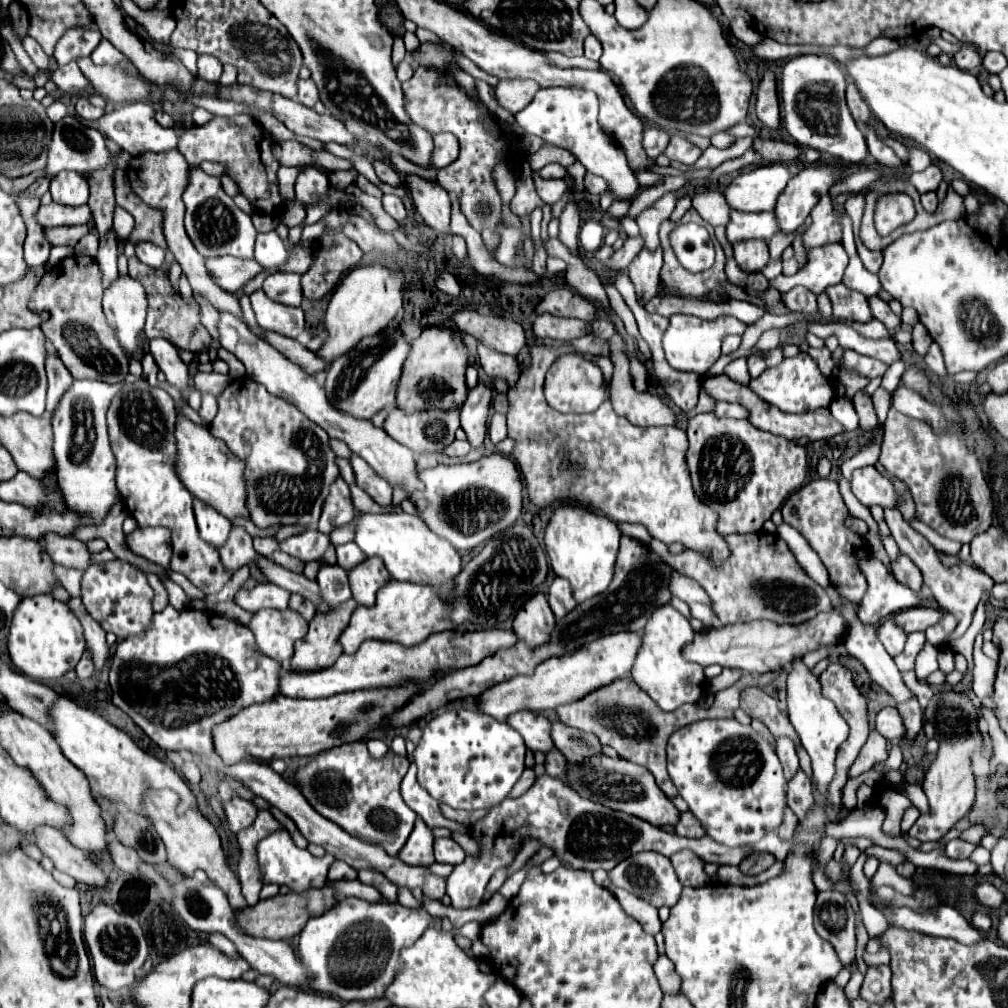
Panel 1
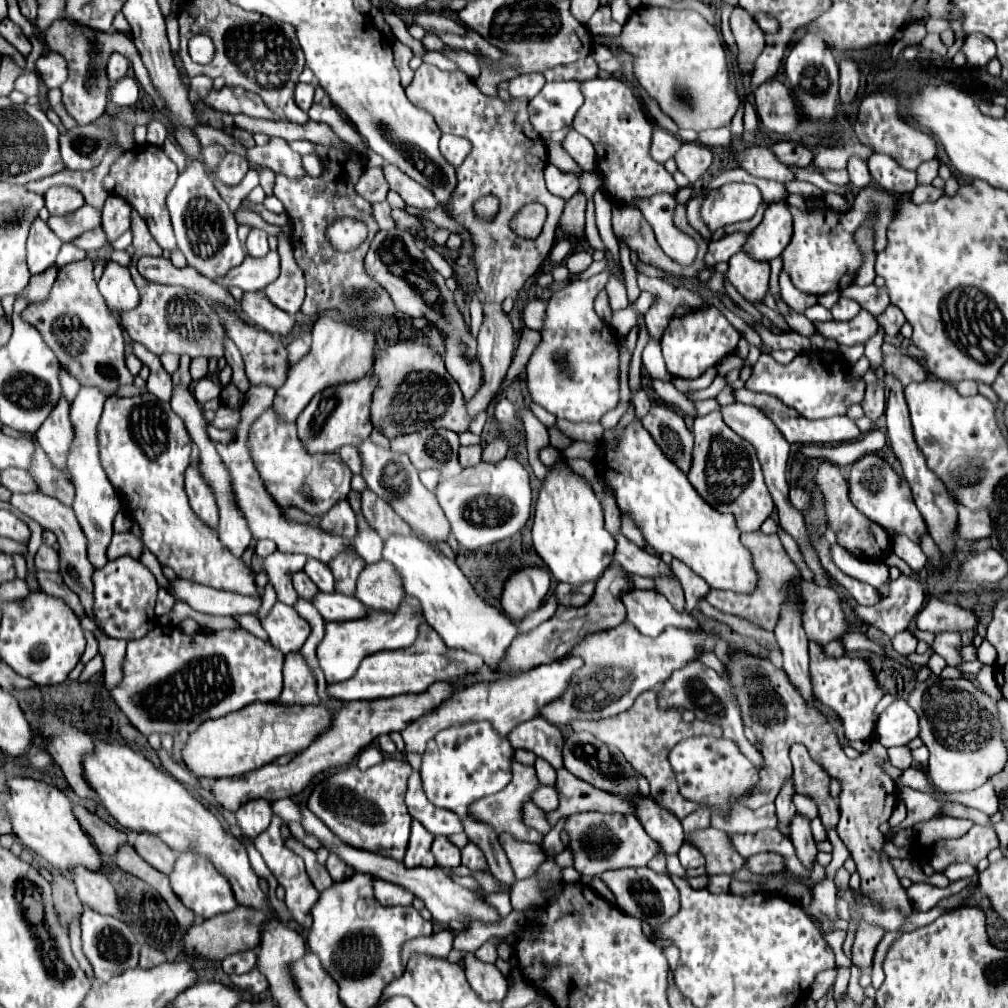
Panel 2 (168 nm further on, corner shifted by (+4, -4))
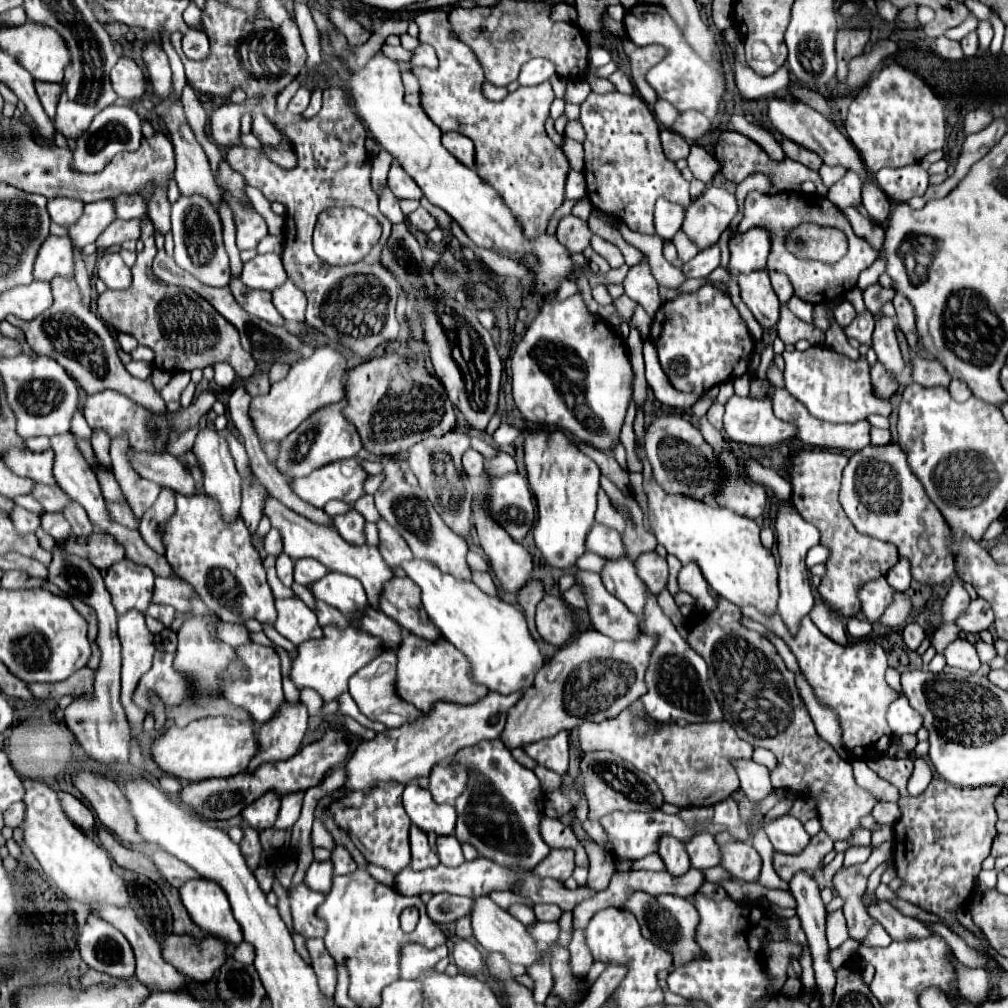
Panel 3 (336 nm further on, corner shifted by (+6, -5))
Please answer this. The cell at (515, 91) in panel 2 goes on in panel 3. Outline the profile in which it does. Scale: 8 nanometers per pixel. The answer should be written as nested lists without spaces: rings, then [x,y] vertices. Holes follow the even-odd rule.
[[[531,59],[521,67],[519,83],[521,85],[539,85],[555,75],[555,65],[549,59]]]

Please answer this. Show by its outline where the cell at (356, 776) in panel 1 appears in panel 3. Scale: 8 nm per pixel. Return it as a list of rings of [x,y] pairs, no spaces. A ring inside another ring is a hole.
[[[379,783],[369,795],[347,793],[343,799],[329,807],[329,815],[335,823],[351,837],[355,847],[365,855],[365,859],[377,867],[383,867],[397,875],[411,863],[409,851],[409,817],[401,805],[403,785]]]

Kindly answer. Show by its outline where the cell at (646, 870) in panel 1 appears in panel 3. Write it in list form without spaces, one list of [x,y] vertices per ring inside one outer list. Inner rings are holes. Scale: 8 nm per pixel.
[[[639,891],[627,899],[627,909],[637,917],[639,925],[641,925],[641,935],[645,939],[649,939],[651,943],[657,943],[663,949],[669,949],[669,953],[673,955],[673,967],[681,967],[681,965],[685,965],[691,959],[701,955],[701,947],[695,941],[697,925],[699,925],[699,913],[683,897],[667,895],[667,893],[653,897],[653,895]]]

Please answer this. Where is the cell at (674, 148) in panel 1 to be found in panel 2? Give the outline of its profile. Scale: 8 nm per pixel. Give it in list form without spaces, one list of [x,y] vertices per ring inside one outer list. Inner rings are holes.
[[[681,144],[681,148],[675,154],[677,168],[689,178],[691,184],[699,180],[699,176],[711,166],[713,154],[709,148],[699,144]]]

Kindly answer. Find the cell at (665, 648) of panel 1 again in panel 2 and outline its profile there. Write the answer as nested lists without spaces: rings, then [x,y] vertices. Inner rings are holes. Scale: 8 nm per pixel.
[[[637,590],[625,594],[625,608],[629,622],[649,636],[657,636],[667,626],[679,626],[681,620],[693,620],[689,614],[679,614],[663,594],[651,590]]]

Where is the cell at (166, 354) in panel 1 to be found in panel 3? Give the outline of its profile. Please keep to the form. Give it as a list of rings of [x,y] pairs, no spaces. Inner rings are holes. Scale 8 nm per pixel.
[[[201,429],[193,449],[203,467],[205,493],[217,497],[223,517],[233,521],[241,507],[241,477],[229,453],[229,443],[217,431]]]

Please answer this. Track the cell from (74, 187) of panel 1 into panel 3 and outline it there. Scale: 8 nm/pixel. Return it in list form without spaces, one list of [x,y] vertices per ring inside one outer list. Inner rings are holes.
[[[55,199],[47,203],[51,219],[61,227],[71,227],[77,223],[77,219],[83,215],[83,201],[75,199]]]

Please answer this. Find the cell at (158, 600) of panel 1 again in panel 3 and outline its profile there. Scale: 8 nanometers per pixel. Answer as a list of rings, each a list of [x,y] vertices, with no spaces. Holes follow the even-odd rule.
[[[149,605],[147,615],[151,615],[157,621],[161,621],[165,627],[169,627],[173,623],[173,619],[175,619],[175,609],[171,609],[167,605]]]

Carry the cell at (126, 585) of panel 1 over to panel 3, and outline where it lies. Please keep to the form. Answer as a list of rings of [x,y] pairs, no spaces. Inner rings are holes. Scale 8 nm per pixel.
[[[125,559],[107,569],[105,585],[113,597],[117,613],[125,613],[133,607],[145,613],[145,609],[151,605],[153,577],[155,575],[145,565],[137,565]]]

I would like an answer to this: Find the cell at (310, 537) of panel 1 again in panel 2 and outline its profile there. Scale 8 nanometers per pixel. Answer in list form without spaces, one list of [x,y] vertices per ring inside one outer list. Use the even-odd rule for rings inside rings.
[[[279,550],[265,558],[265,572],[275,588],[279,602],[287,606],[295,606],[295,602],[299,600],[291,584],[291,574],[303,570],[305,562],[307,562],[305,554],[289,554],[289,552],[279,552]]]

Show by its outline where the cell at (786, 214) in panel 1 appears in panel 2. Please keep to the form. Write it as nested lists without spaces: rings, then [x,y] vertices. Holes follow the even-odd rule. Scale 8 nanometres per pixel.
[[[773,200],[765,210],[763,222],[749,234],[745,252],[753,254],[755,260],[773,260],[783,254],[791,240],[793,216],[787,200]]]

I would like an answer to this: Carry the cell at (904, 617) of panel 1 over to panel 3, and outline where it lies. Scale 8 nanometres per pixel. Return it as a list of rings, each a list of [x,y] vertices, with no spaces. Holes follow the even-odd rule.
[[[975,599],[971,601],[971,605],[967,607],[967,611],[963,611],[957,619],[957,625],[969,633],[969,635],[975,635],[975,633],[981,633],[985,629],[989,629],[993,625],[995,617],[993,617],[993,611],[991,611],[991,605],[985,601],[985,599]]]

